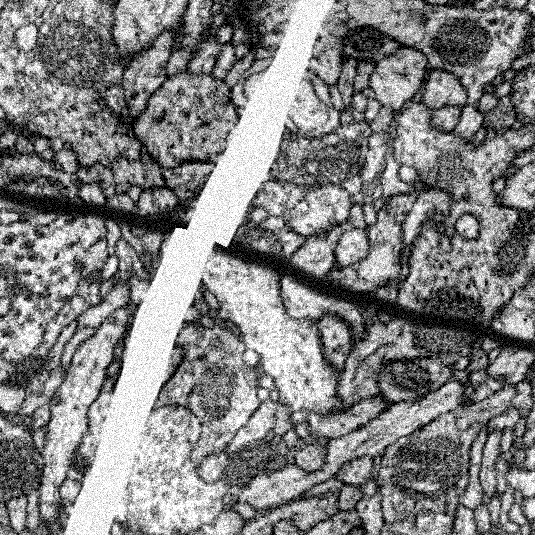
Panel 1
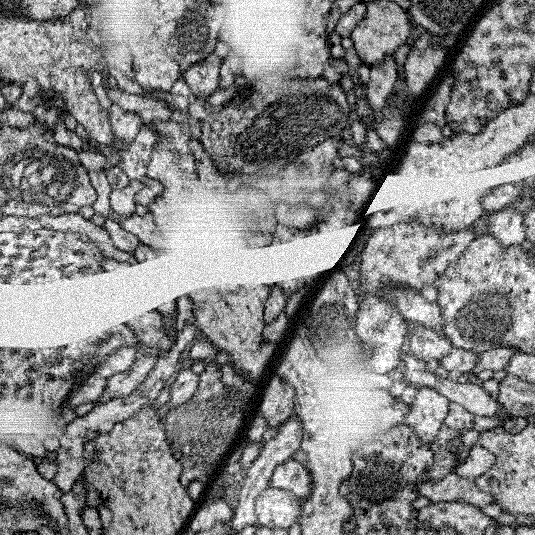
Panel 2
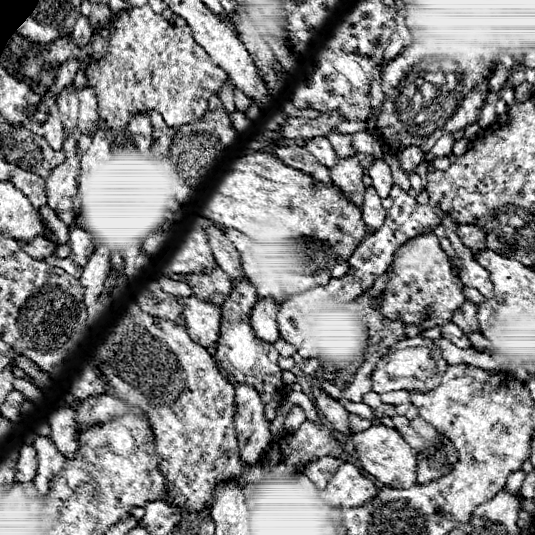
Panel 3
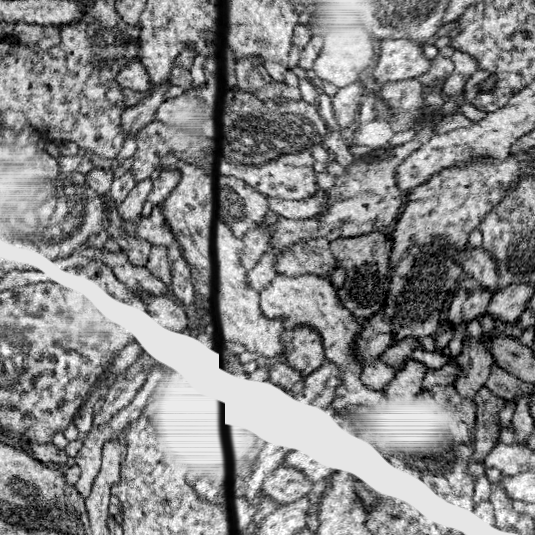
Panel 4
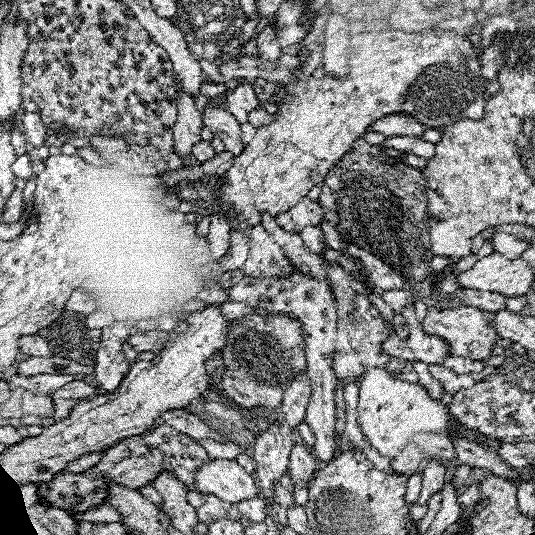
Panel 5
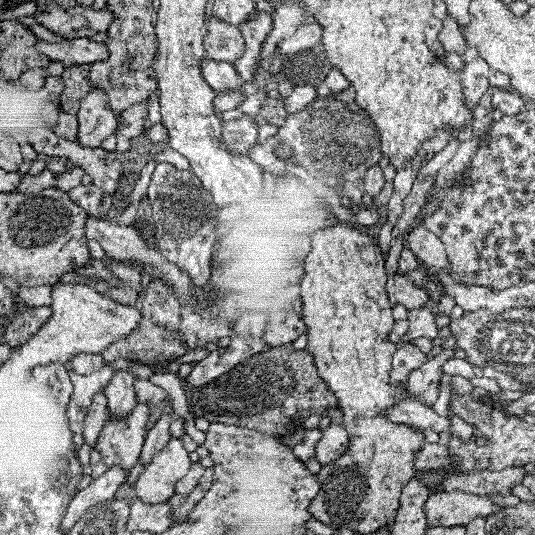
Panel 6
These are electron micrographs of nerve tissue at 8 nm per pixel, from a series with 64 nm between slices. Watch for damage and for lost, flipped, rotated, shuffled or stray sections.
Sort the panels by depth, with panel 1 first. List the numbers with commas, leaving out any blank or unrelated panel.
1, 3, 4, 2, 6, 5

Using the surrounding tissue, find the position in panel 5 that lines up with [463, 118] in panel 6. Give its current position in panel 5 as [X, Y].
[70, 163]

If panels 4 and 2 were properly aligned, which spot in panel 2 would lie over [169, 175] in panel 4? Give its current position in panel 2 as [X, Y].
[161, 181]

